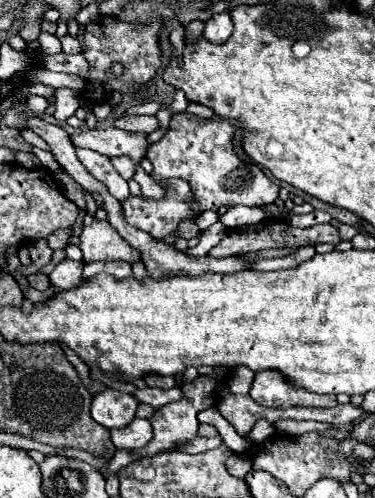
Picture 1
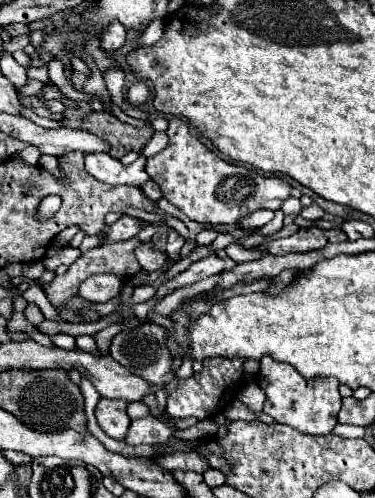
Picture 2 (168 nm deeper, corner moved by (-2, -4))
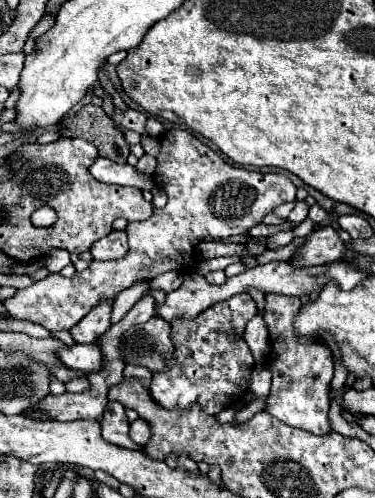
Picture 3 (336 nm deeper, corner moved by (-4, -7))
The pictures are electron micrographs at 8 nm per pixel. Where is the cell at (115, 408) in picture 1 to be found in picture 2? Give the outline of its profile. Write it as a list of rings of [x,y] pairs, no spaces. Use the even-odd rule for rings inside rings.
[[[101,398],[97,408],[95,408],[95,416],[97,422],[101,426],[101,430],[115,438],[115,440],[123,440],[127,434],[127,428],[131,424],[131,418],[127,416],[127,402],[125,400],[107,400]]]

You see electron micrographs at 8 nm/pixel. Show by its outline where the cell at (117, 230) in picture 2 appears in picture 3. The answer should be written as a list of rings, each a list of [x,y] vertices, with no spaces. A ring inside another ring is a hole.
[[[111,231],[91,247],[91,255],[97,261],[121,259],[127,253],[127,235],[125,231]]]

